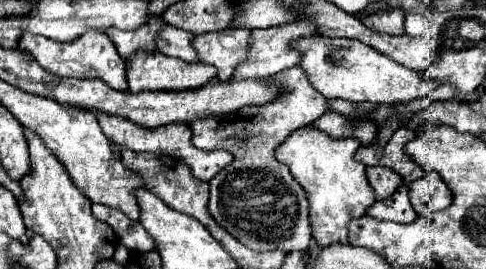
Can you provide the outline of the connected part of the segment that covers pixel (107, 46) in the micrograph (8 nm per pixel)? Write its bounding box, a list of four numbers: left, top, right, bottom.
[18,30,128,90]

